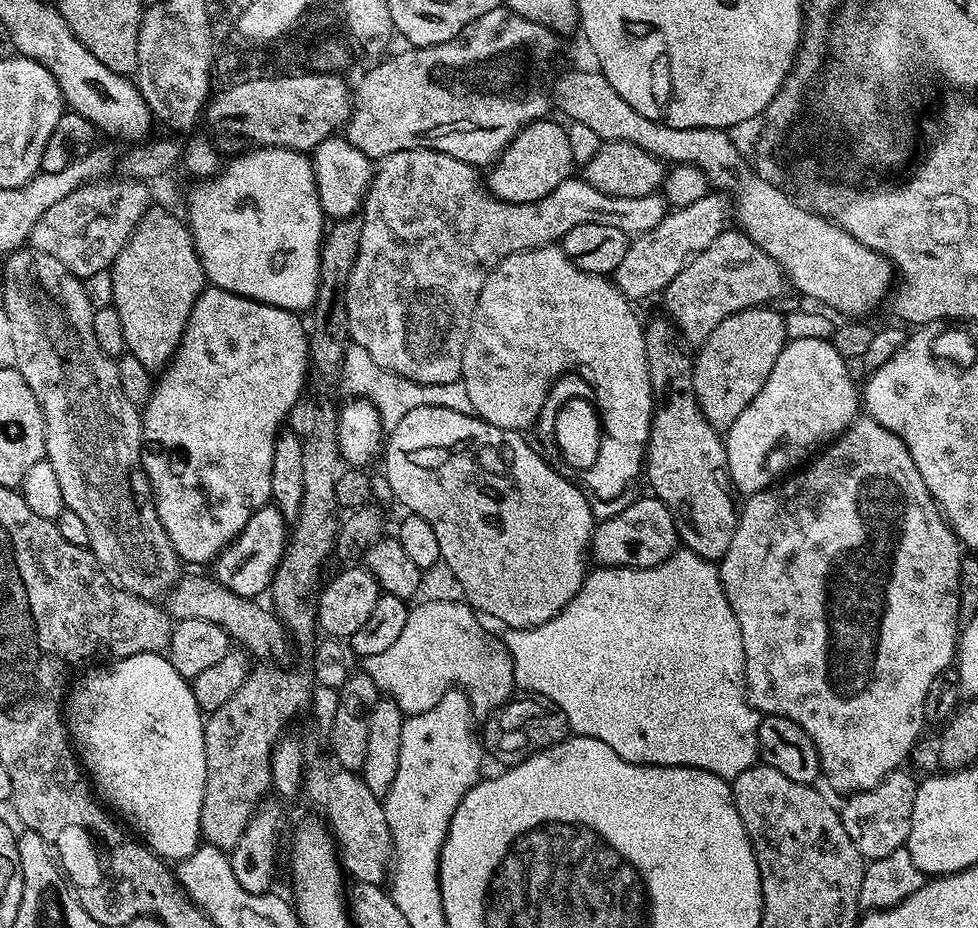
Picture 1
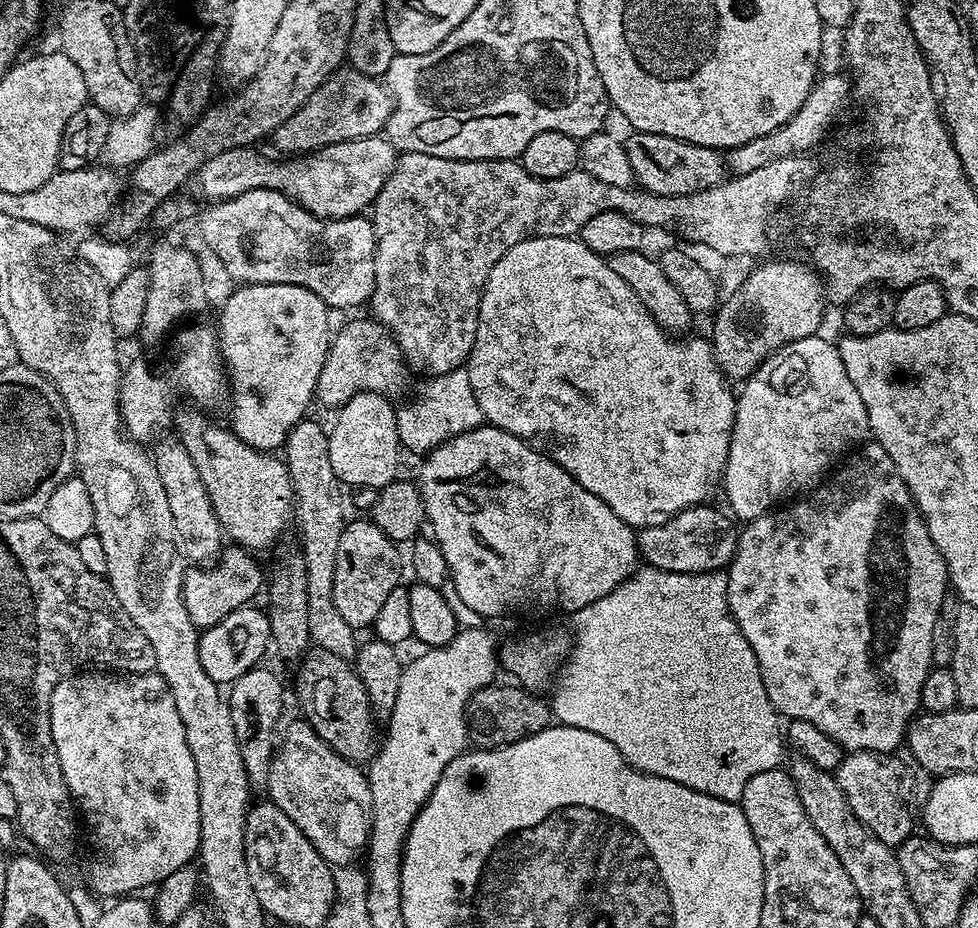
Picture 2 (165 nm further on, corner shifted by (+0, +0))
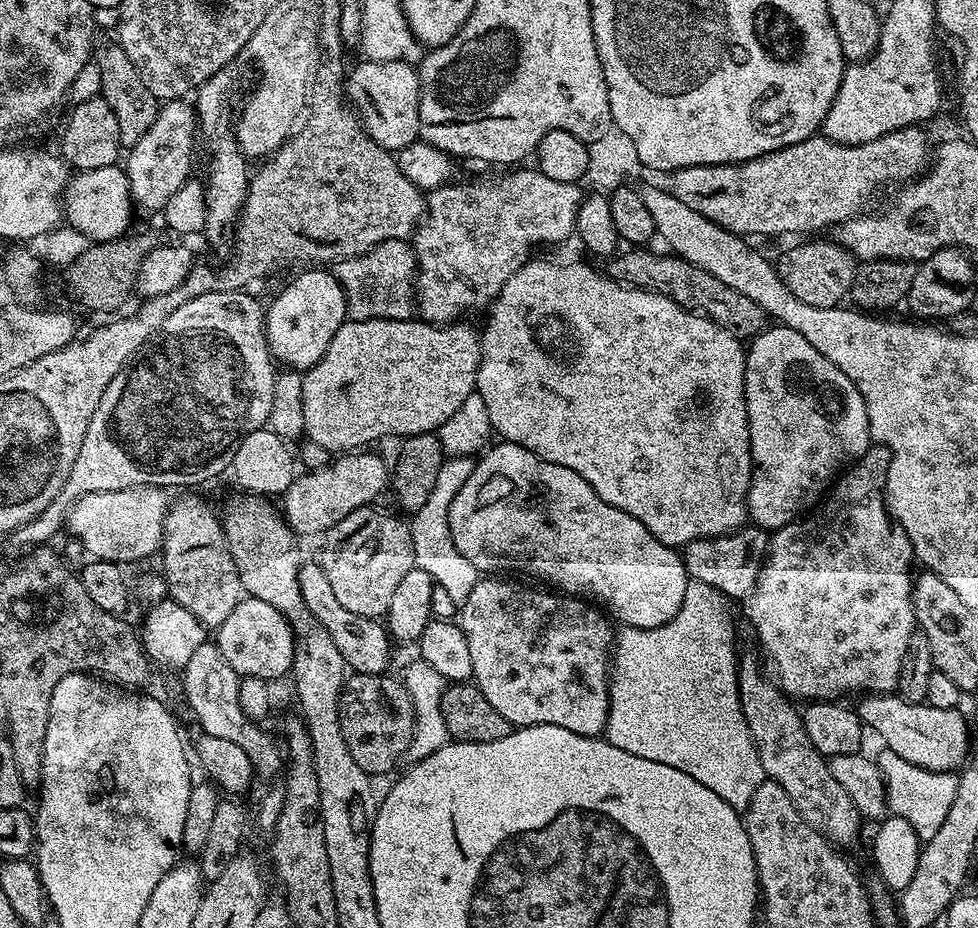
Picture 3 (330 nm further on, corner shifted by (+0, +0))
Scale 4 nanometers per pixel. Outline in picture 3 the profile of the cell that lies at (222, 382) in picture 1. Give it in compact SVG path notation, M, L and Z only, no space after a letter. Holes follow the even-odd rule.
M300 270L296 277L277 294L264 314L264 337L277 365L285 369L313 368L326 354L330 338L338 334L347 317L343 288L328 270Z

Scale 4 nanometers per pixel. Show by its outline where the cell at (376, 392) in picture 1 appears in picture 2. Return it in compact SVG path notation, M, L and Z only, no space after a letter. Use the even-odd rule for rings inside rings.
M467 367L455 368L444 376L433 376L427 382L428 388L422 389L416 400L410 401L396 413L397 438L407 451L409 448L419 454L432 452L439 444L485 423L482 406L478 406L478 398L474 398L474 386L470 386Z

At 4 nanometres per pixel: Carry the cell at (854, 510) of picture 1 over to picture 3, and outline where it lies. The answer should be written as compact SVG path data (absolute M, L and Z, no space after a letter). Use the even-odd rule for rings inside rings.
M873 443L866 450L866 454L862 454L859 460L851 466L845 467L839 473L838 479L831 485L830 491L823 497L819 506L813 507L803 519L791 520L786 526L775 529L769 535L768 553L764 556L763 564L760 565L758 582L752 593L743 601L742 607L744 607L744 616L748 619L748 624L752 627L752 632L756 635L761 650L764 651L765 657L763 656L763 659L766 664L766 659L768 659L768 664L772 667L772 672L770 671L771 679L783 690L785 696L793 701L830 700L836 702L841 698L848 698L844 696L850 695L851 692L888 694L897 687L902 658L905 657L906 646L909 645L910 636L917 629L917 626L914 606L912 605L912 586L914 583L912 543L906 534L906 530L902 530L902 526L892 519L892 514L888 511L884 499L886 474L888 473L891 457L890 450L885 448L883 444Z

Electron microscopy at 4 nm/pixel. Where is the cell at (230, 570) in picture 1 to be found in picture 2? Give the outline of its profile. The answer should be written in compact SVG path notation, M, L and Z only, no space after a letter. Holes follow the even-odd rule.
M228 546L221 551L214 566L185 567L182 598L186 602L186 614L190 614L190 622L194 622L197 630L203 630L222 622L226 614L251 605L255 601L252 599L259 592L261 595L266 572L260 569L260 564L255 559L259 560L247 548Z

